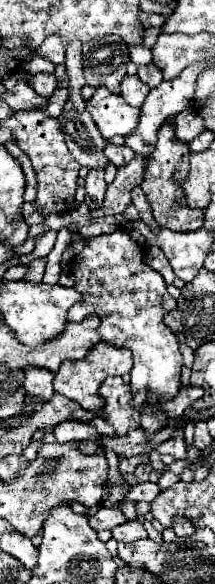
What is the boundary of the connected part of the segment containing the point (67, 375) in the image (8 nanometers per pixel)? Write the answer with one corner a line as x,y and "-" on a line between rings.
97,343
81,361
65,361
61,363
59,371
55,373
55,381
53,387
57,393
69,397
71,401
77,401
83,409
87,411
99,411
103,407
101,397
97,397
97,389
99,385
111,377
111,375
125,375
129,373
133,367
133,355
129,349
121,349
121,347
113,347
109,343

